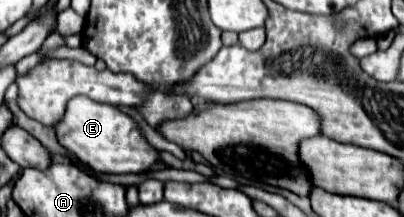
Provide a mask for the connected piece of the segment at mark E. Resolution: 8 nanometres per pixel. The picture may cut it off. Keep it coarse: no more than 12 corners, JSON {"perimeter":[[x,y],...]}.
{"perimeter":[[84,95],[56,129],[98,173],[162,161],[138,119]]}

